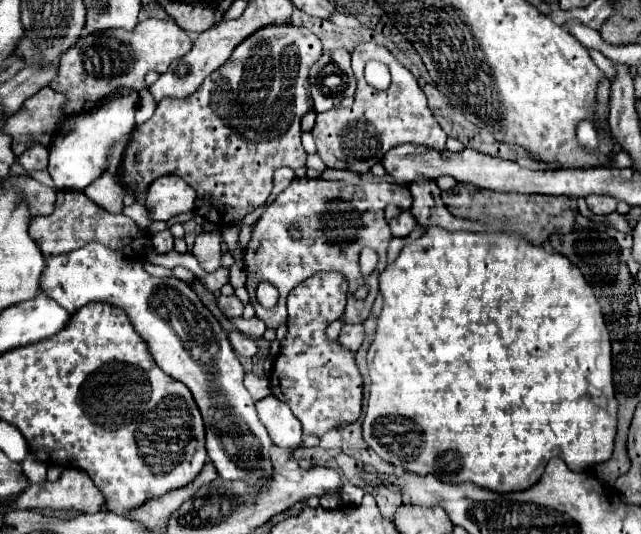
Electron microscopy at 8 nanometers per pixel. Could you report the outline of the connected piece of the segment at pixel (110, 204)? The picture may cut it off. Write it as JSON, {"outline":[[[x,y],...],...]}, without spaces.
{"outline":[[[103,173],[99,179],[95,179],[91,185],[87,185],[87,189],[83,189],[83,193],[93,203],[97,203],[99,207],[103,207],[109,213],[123,211],[123,189],[111,173]]]}

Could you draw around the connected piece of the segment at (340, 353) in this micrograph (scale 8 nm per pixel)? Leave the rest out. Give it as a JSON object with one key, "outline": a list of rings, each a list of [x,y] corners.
{"outline":[[[315,273],[297,285],[287,297],[289,321],[287,337],[281,343],[281,353],[275,359],[269,375],[271,395],[287,403],[293,415],[303,423],[305,435],[323,437],[333,427],[353,423],[361,413],[363,379],[355,367],[351,351],[337,341],[327,341],[325,329],[331,321],[339,319],[345,309],[347,279],[341,273]]]}

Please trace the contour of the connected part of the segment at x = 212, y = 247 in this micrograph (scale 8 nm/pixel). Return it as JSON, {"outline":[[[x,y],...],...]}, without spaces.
{"outline":[[[219,229],[215,231],[203,231],[195,237],[195,245],[191,251],[199,265],[205,271],[215,271],[219,269],[219,259],[221,259],[221,233]]]}

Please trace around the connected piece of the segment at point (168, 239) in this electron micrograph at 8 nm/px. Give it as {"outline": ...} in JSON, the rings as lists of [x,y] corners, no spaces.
{"outline":[[[169,229],[153,235],[153,247],[157,253],[167,253],[173,249],[173,235],[169,233]]]}

